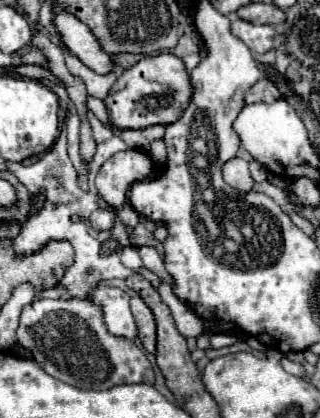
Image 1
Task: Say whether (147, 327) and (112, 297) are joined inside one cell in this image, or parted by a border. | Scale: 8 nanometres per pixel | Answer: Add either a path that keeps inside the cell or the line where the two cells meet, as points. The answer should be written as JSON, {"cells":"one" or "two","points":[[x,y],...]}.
{"cells":"two","points":[[132,294],[130,306],[137,326],[137,338]]}

